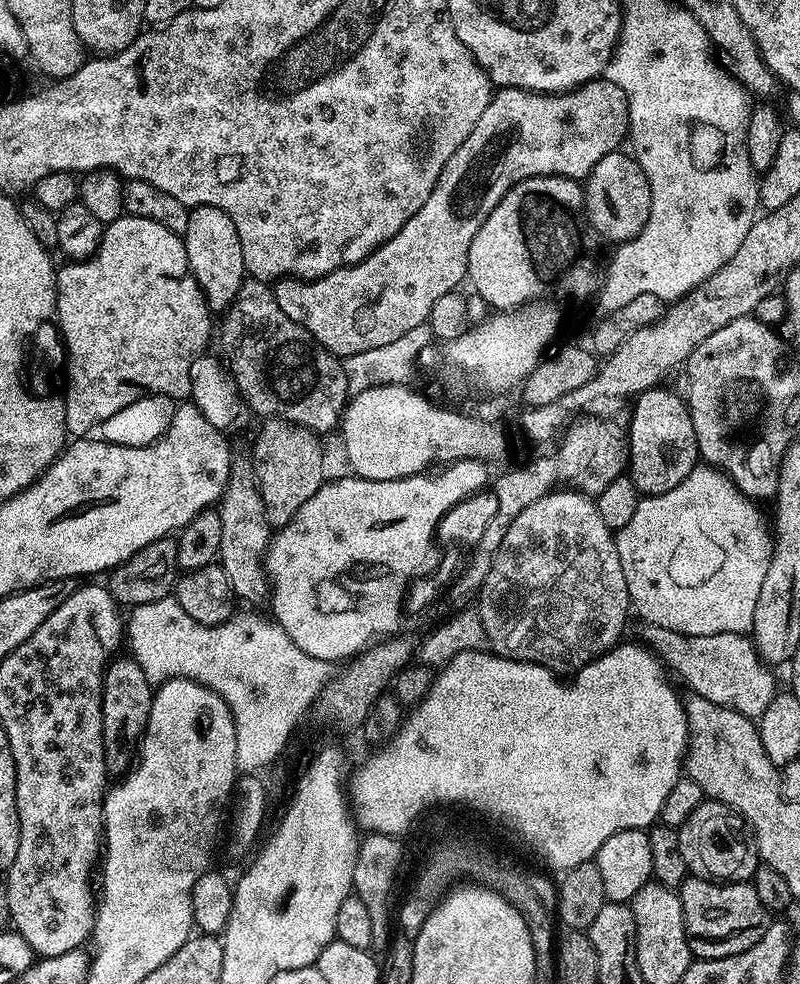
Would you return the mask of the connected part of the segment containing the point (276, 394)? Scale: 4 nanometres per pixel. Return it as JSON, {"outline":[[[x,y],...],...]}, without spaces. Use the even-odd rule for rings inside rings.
{"outline":[[[245,279],[224,318],[224,325],[218,328],[220,348],[224,351],[222,356],[248,412],[257,412],[260,418],[284,420],[287,424],[296,424],[317,434],[325,434],[341,423],[341,415],[350,399],[341,357],[326,351],[305,328],[298,326],[298,322],[290,322],[290,318],[282,314],[272,288],[265,281]]]}

